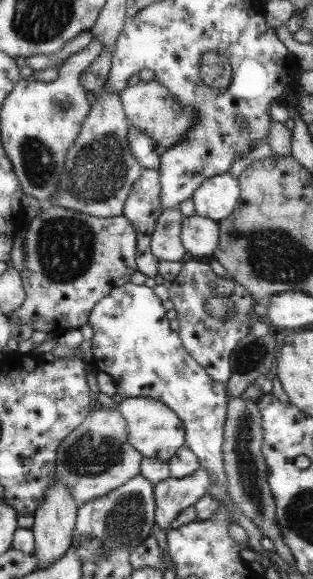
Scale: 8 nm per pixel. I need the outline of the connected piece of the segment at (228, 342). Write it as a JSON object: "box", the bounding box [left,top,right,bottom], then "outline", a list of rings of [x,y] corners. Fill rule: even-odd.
{"box":[166,262,253,384],"outline":[[[185,262],[171,283],[166,284],[168,299],[173,303],[178,322],[178,333],[185,352],[217,383],[224,384],[232,374],[231,361],[228,357],[235,350],[236,344],[249,333],[249,308],[253,300],[246,288],[225,278],[215,276],[208,264]],[[213,297],[229,299],[234,313],[228,318],[213,318],[208,315],[207,300]]]}

